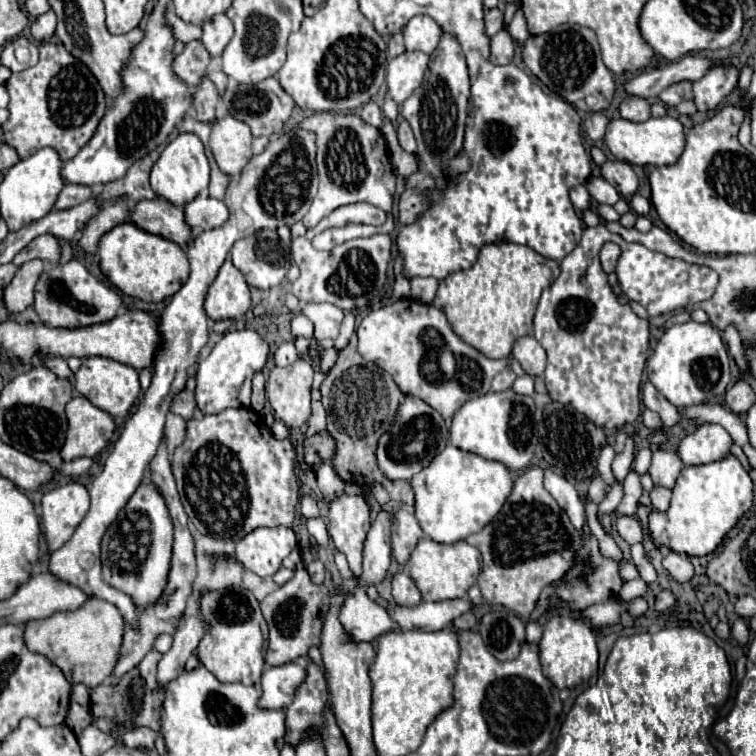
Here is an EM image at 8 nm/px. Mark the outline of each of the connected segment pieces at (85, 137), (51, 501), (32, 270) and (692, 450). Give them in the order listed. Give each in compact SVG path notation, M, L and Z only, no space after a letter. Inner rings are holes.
M40 44L40 62L34 68L12 74L6 82L10 94L10 116L2 124L4 140L12 146L20 160L32 156L40 148L54 148L62 162L74 158L84 144L96 134L106 112L106 98L92 72L66 52L62 44Z
M68 482L54 486L42 498L42 526L46 550L58 550L78 528L90 506L90 494L82 484Z
M30 260L30 262L26 262L26 264L22 264L18 268L16 276L4 288L4 296L2 296L4 306L6 306L6 310L10 314L20 314L28 306L32 306L32 302L34 302L34 286L36 286L36 280L38 280L42 270L44 270L42 260Z
M702 424L678 442L678 456L686 466L698 466L724 458L732 438L718 424Z

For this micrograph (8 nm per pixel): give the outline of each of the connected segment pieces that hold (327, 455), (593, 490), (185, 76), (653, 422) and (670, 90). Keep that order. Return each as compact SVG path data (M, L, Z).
M316 434L310 440L304 440L304 448L306 448L304 458L306 458L308 466L312 466L316 470L320 462L332 460L334 440L328 434Z
M596 476L596 478L592 480L590 488L588 488L588 500L594 502L594 504L600 504L602 498L606 496L606 492L608 492L608 486L602 482L600 476Z
M194 40L194 42L188 42L184 46L184 52L174 58L172 70L180 80L184 80L184 84L194 88L204 76L208 62L210 62L210 54L206 52L200 40Z
M644 410L642 412L642 420L644 420L644 426L646 428L650 428L650 430L654 430L654 432L658 432L658 430L662 430L662 420L660 420L660 416L656 414L656 412L652 412L652 410Z
M676 82L672 86L668 86L666 90L660 92L658 96L666 106L676 106L682 100L690 100L692 98L692 82Z

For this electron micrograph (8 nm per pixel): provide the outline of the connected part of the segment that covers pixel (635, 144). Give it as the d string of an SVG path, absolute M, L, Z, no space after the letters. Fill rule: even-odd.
M672 116L650 118L640 124L624 120L624 118L614 118L608 122L604 144L618 160L624 160L628 164L666 166L666 164L674 164L678 160L678 154L682 154L684 132L682 132L682 124Z

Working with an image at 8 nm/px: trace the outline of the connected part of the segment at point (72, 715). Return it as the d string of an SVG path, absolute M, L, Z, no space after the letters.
M72 704L66 716L66 726L70 726L70 730L74 734L80 734L86 726L92 724L92 714L88 708L80 706L80 704Z

